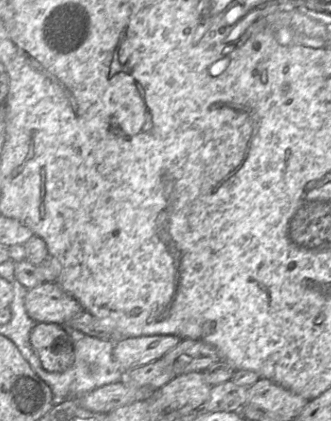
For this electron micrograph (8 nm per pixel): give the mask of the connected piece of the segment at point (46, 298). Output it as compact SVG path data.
M56 281L43 282L28 289L25 310L36 323L56 323L61 326L84 311L79 302L63 291Z

